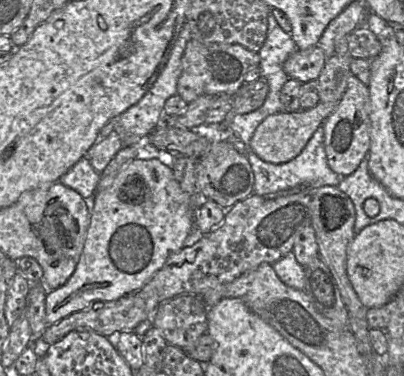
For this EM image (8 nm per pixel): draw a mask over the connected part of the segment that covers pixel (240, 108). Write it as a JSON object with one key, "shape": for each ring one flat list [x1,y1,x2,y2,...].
{"shape":[[259,76,254,82,244,83,233,95,233,106,226,114,221,126,228,128,236,115,252,112,262,106,268,90,267,80,263,76]]}

